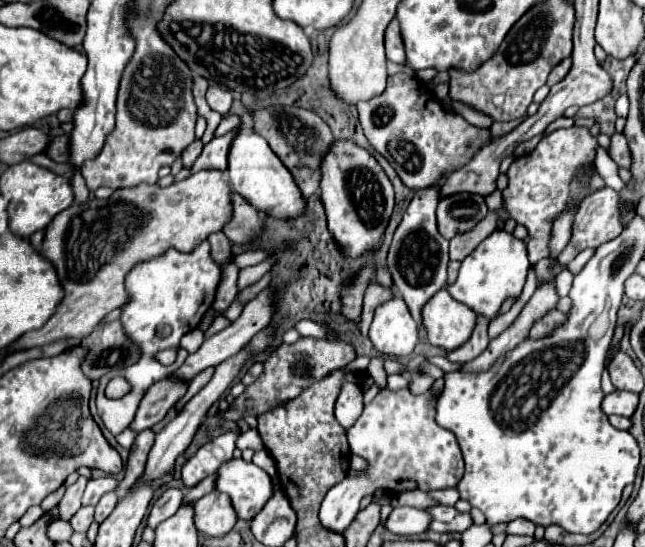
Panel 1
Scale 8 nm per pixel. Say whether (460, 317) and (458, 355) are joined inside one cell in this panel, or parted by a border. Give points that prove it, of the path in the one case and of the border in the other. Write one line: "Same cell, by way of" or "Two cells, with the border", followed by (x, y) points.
Two cells, with the border (446, 353), (454, 351), (454, 349), (458, 349), (458, 347), (465, 345), (470, 340), (470, 337), (472, 336), (474, 329), (476, 328), (478, 316)

